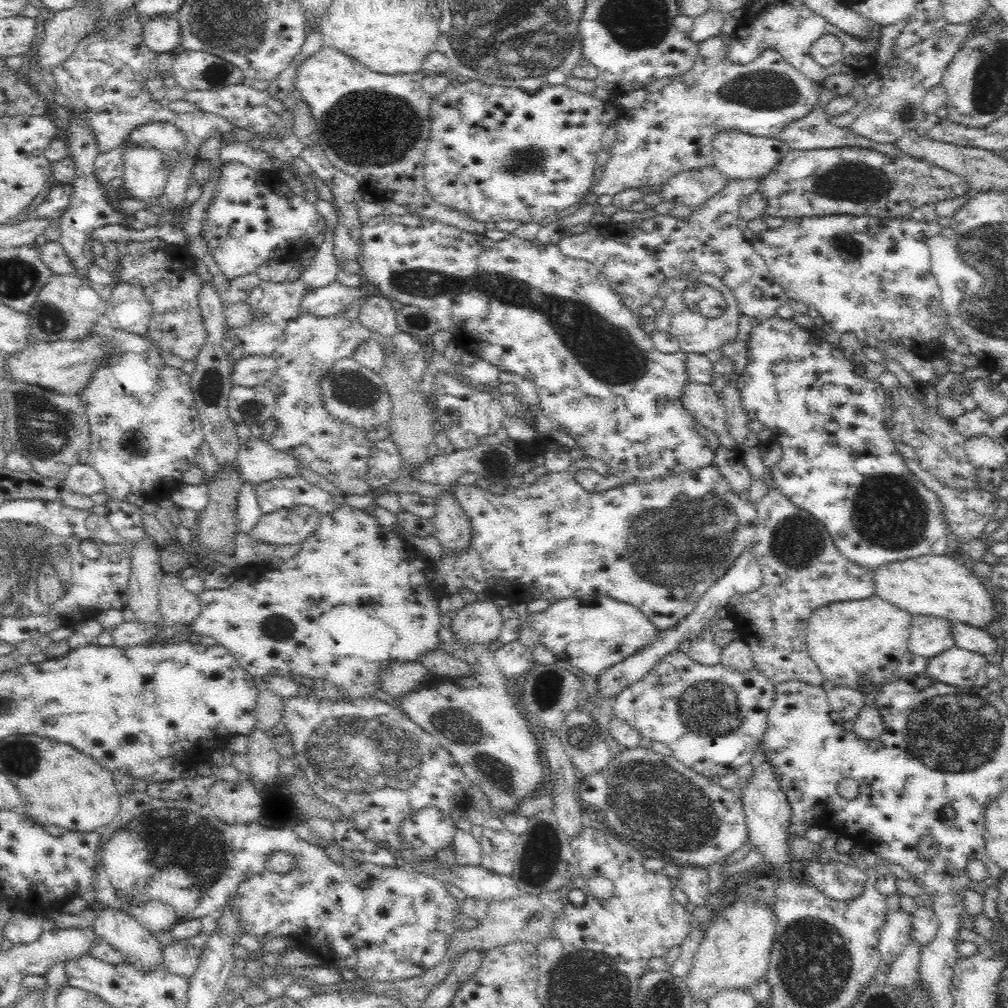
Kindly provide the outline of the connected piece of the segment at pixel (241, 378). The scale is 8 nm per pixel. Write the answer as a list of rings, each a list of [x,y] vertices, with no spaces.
[[[238,355],[232,365],[232,384],[243,388],[255,388],[258,385],[265,385],[276,370],[276,361],[266,355]]]

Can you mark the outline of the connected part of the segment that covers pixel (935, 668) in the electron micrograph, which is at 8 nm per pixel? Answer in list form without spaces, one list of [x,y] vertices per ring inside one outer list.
[[[950,648],[938,657],[928,660],[929,666],[926,675],[934,677],[934,679],[944,682],[948,685],[957,687],[979,687],[988,682],[986,667],[989,666],[990,659],[985,658],[982,654],[972,653],[968,650],[958,648]]]

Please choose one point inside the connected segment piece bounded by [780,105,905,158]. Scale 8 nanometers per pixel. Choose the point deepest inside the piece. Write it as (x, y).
(814, 132)

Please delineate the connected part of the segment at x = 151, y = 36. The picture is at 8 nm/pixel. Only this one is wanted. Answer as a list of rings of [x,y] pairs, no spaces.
[[[154,15],[144,19],[144,44],[154,52],[176,52],[180,50],[180,29],[177,17]]]

